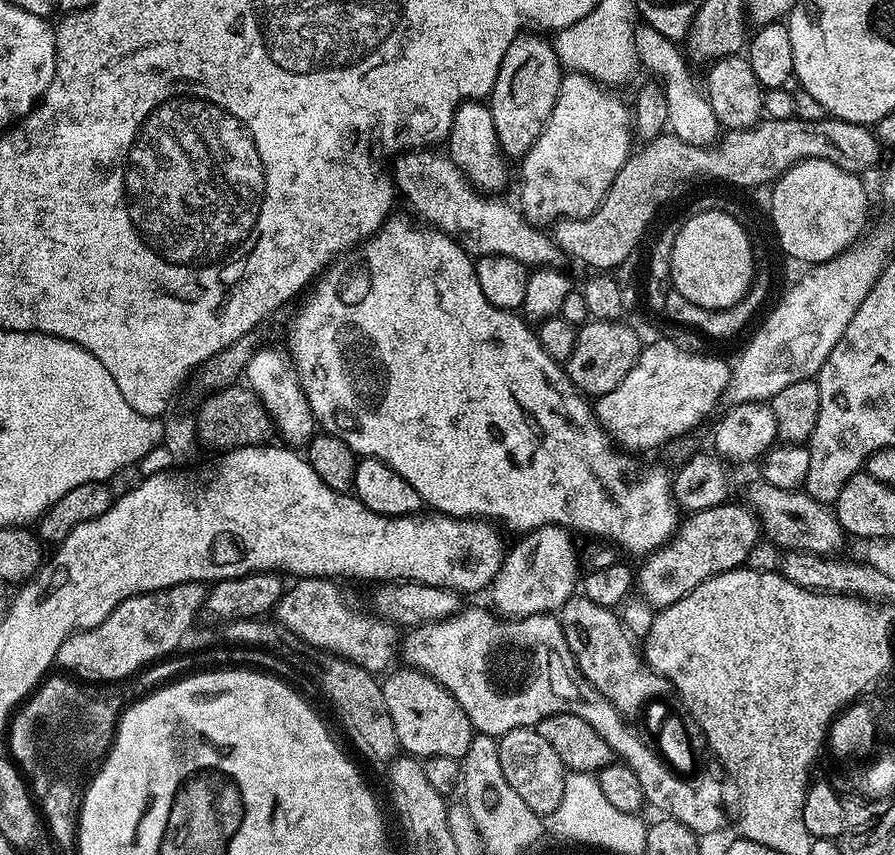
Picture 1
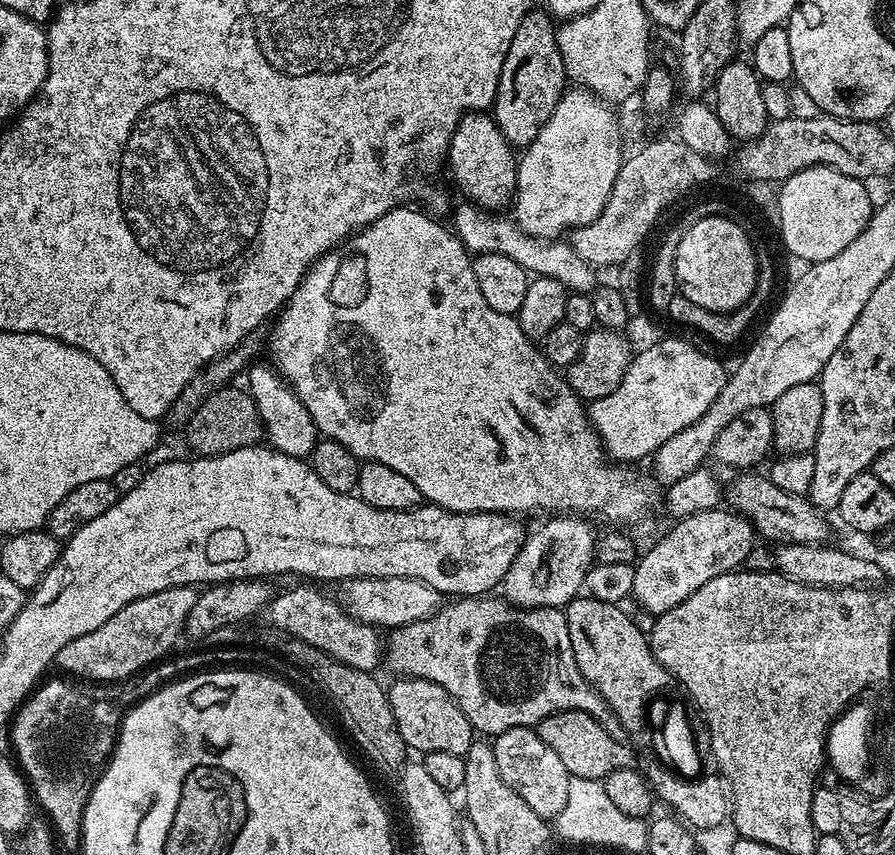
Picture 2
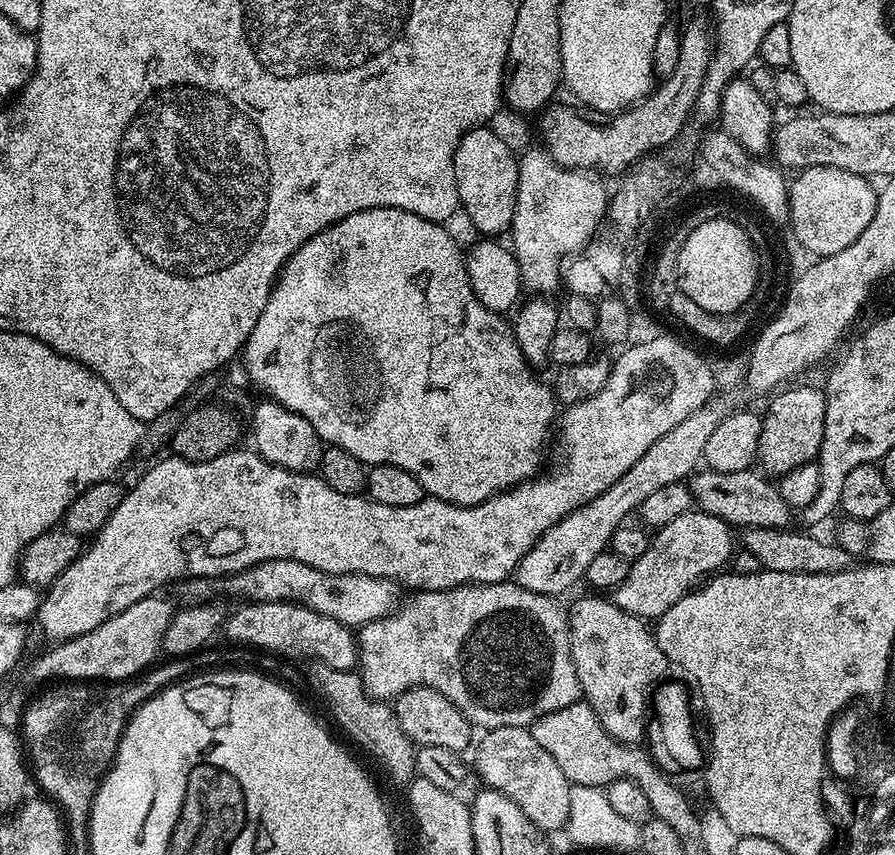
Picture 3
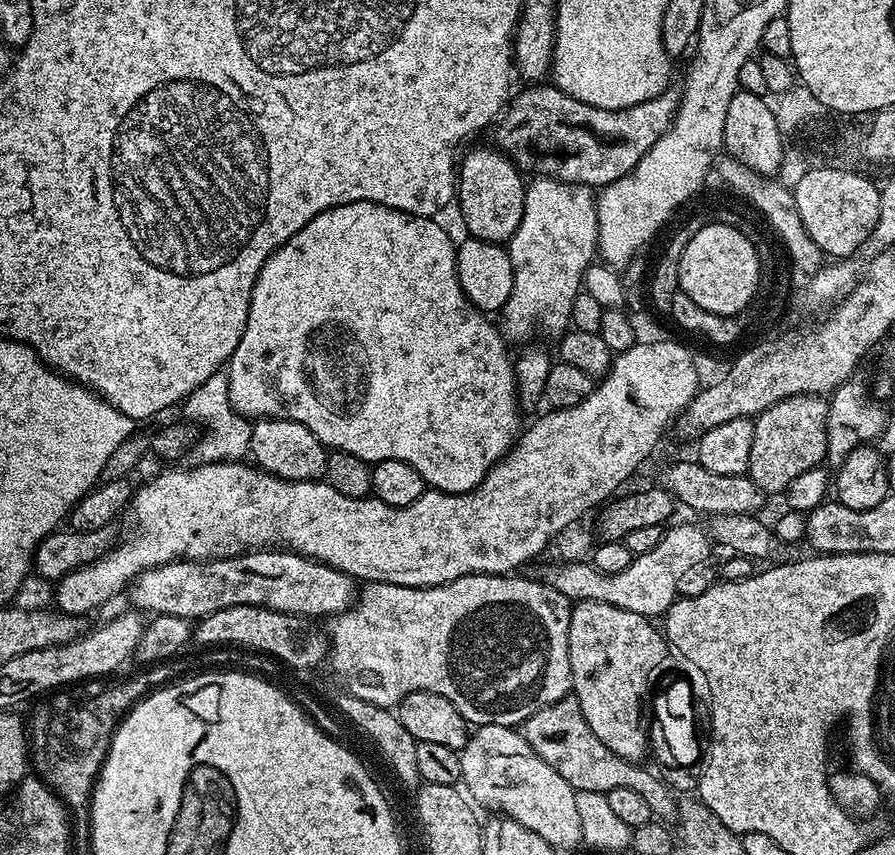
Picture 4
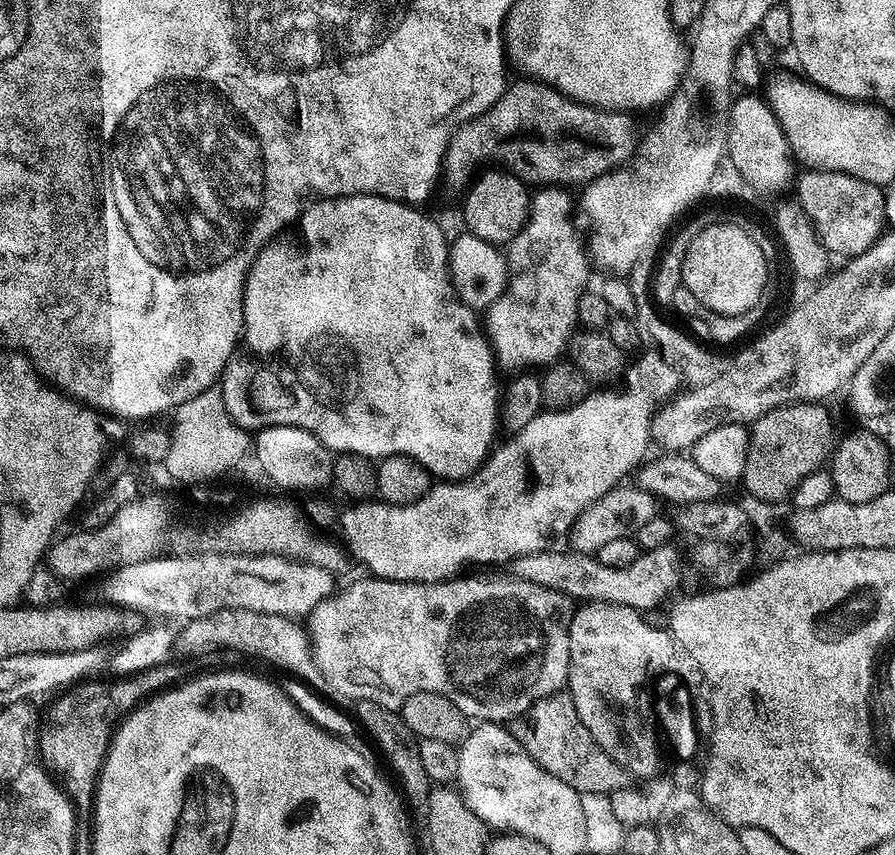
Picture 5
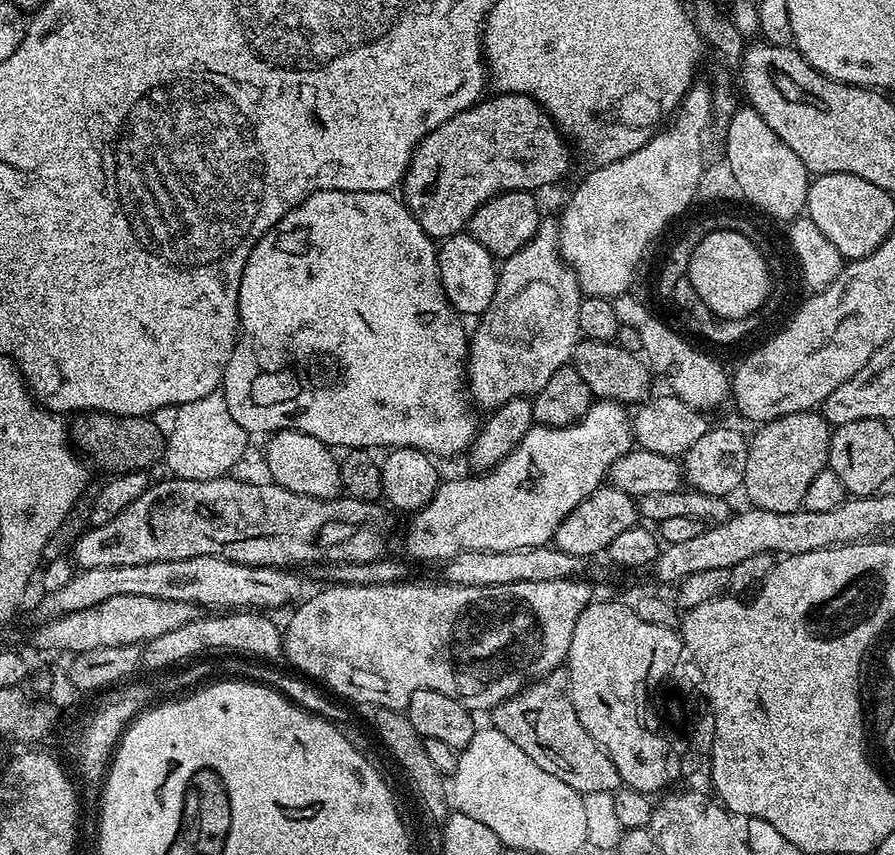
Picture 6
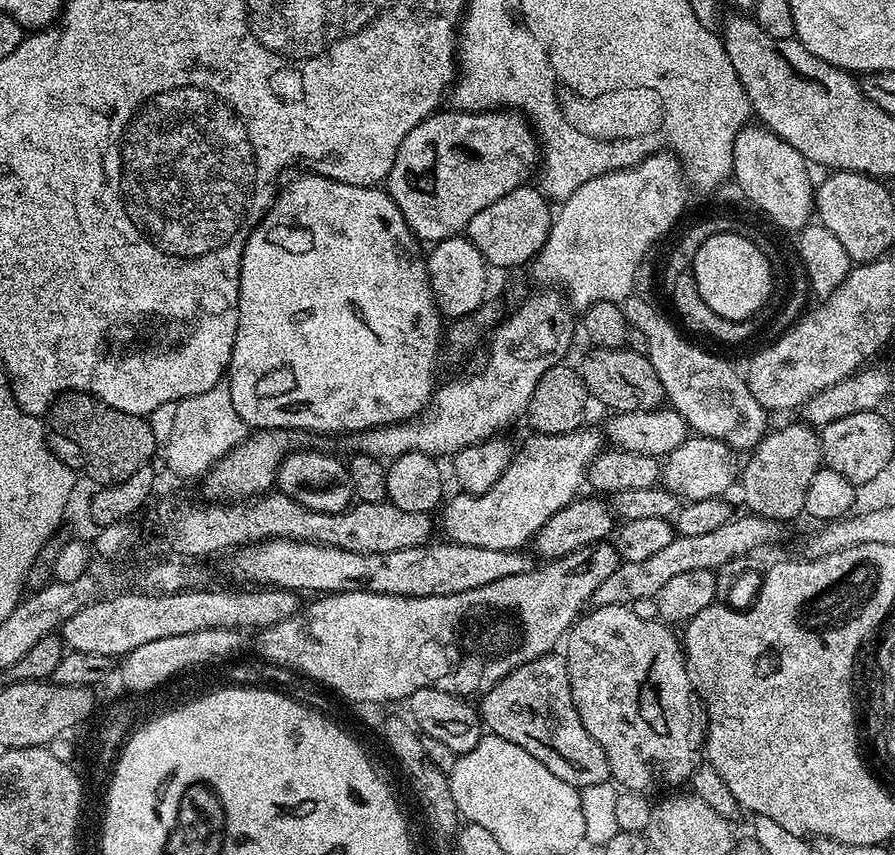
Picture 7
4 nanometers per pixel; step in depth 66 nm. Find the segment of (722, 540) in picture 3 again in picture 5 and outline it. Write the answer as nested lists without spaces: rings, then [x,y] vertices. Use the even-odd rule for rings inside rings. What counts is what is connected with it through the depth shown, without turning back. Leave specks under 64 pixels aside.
[[[672,544],[647,549],[638,559],[630,562],[630,566],[621,568],[602,566],[599,558],[587,552],[545,550],[526,554],[512,561],[510,571],[517,580],[534,582],[534,586],[546,586],[550,590],[558,590],[576,602],[601,600],[645,610],[644,608],[658,607],[675,590],[676,583],[680,580],[680,556],[674,549]],[[632,579],[636,579],[637,584]]]

